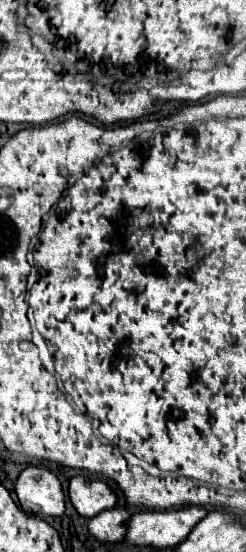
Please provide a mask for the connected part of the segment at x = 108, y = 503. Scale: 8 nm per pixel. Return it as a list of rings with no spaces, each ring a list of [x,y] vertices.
[[[74,477],[70,481],[68,491],[70,491],[70,499],[72,499],[76,511],[88,519],[106,511],[106,509],[112,509],[118,501],[116,493],[102,479]]]

